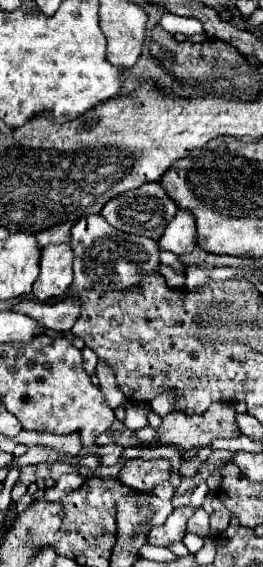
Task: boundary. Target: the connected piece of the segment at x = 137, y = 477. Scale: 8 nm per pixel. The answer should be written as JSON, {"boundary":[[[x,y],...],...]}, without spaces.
{"boundary":[[[134,458],[124,464],[122,476],[124,476],[122,484],[130,486],[132,490],[150,492],[156,484],[162,482],[162,478],[170,476],[170,462],[164,458],[154,458],[154,460]]]}

